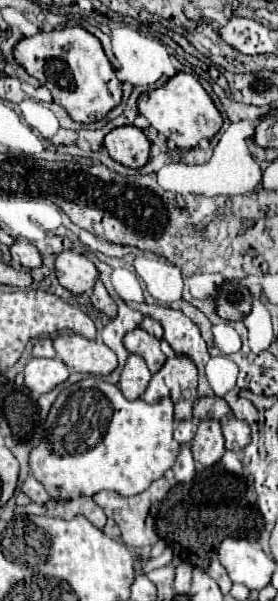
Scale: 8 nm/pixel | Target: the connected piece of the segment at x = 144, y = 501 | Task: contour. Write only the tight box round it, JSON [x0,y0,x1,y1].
[93,477,169,549]

